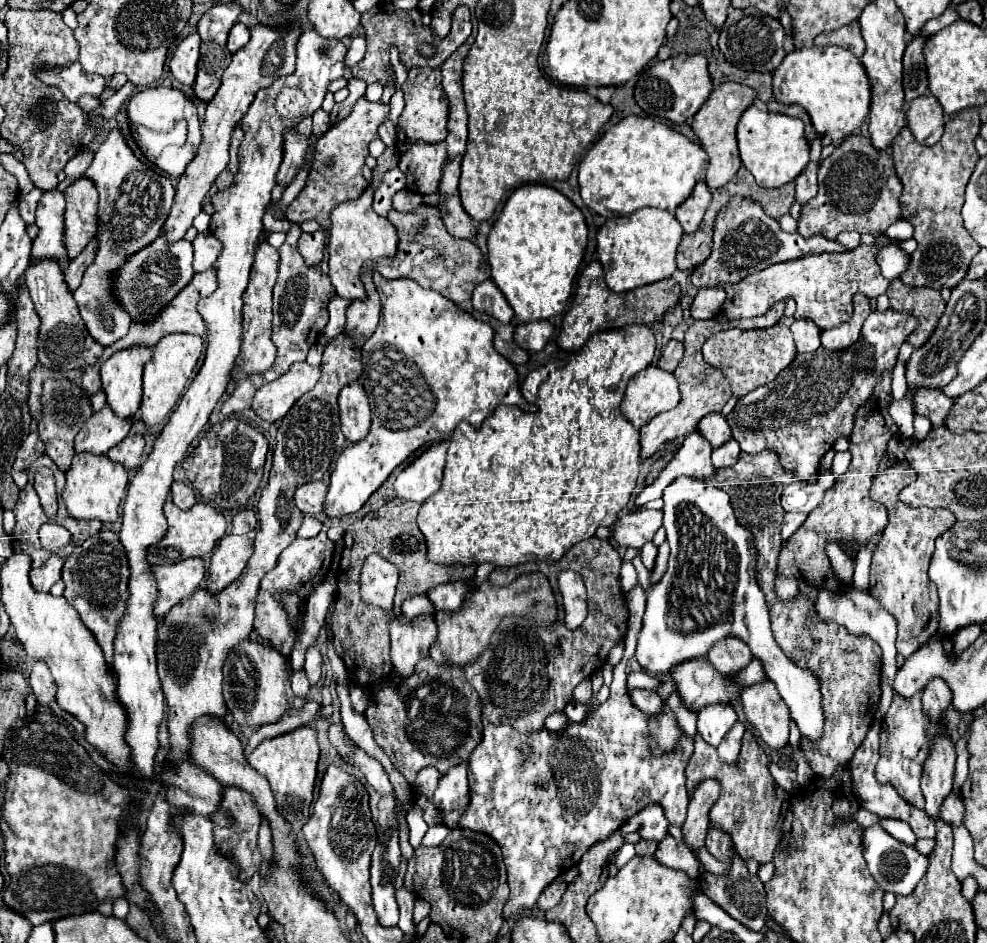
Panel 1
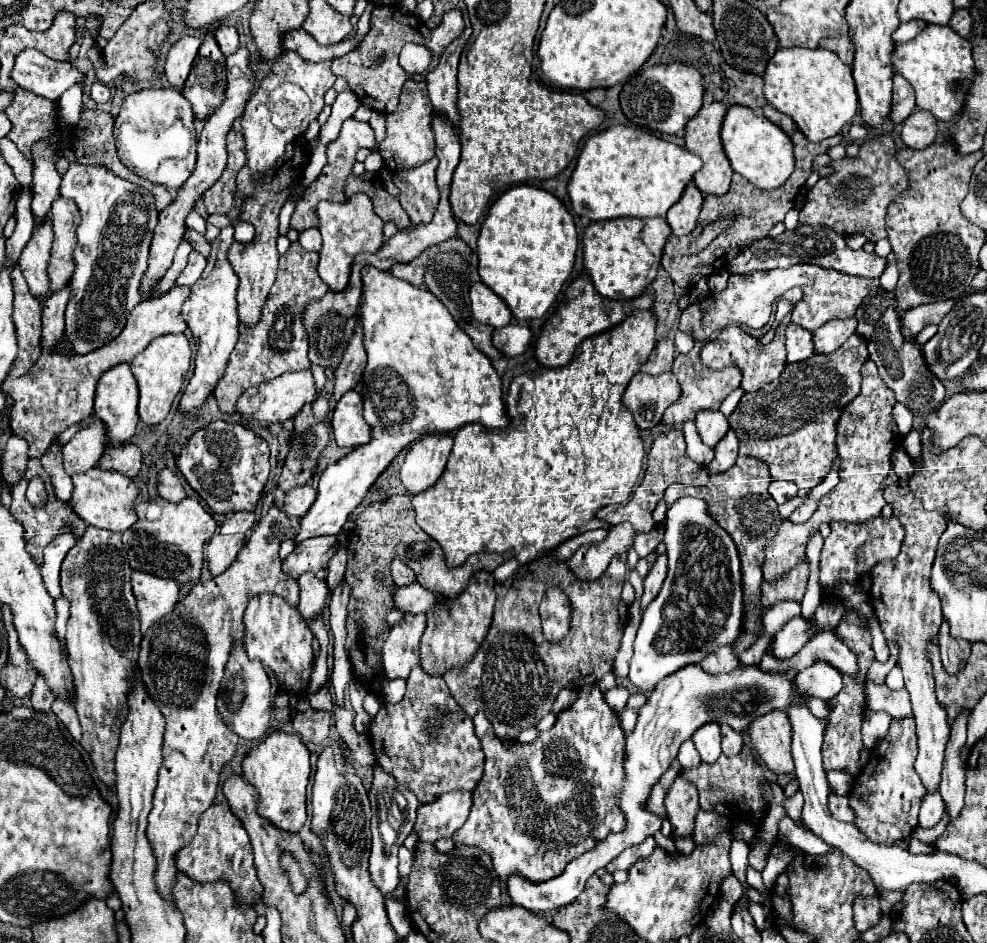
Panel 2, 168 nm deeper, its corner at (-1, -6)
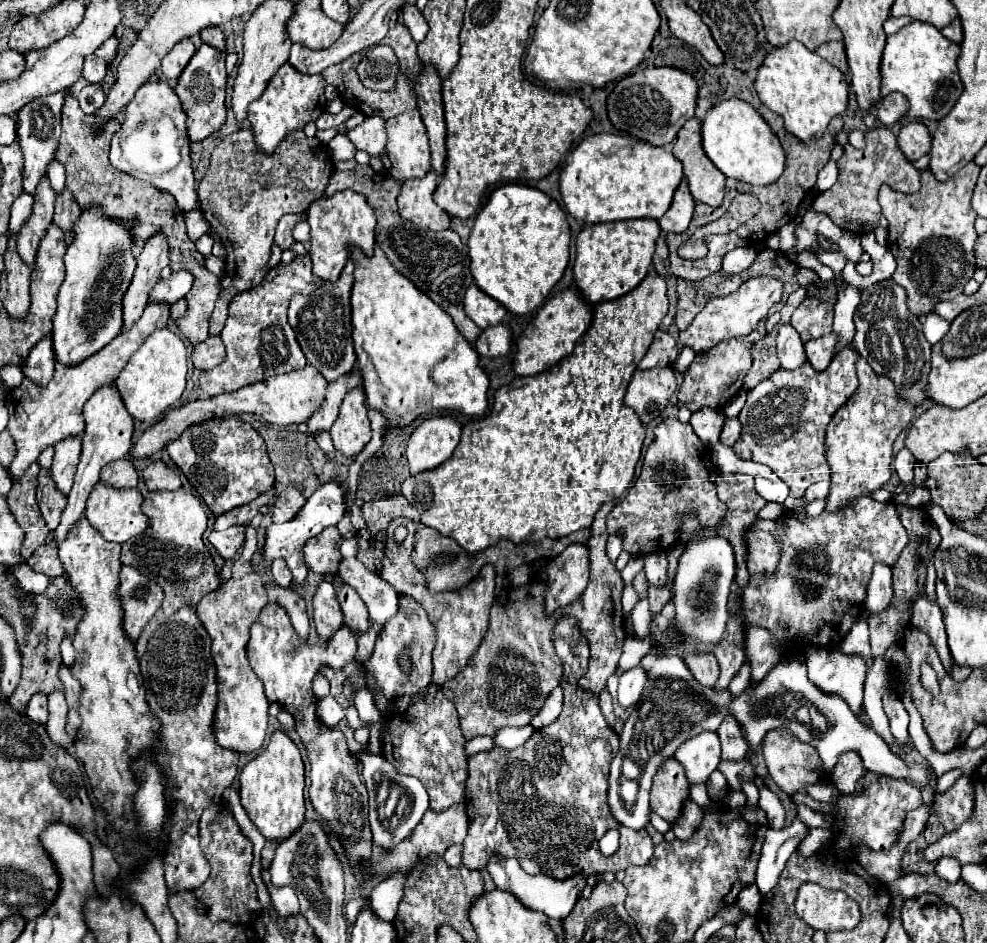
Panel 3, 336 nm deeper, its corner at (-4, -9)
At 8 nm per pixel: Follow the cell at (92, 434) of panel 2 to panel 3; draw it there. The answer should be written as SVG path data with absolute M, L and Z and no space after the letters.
M66 438L62 442L58 442L54 446L54 458L52 458L52 466L50 466L50 476L54 480L54 486L58 492L68 494L74 482L74 474L76 474L76 466L80 460L80 438Z

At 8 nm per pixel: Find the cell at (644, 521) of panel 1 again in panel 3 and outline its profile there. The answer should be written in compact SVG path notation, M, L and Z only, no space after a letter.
M570 544L562 554L548 562L544 570L538 572L538 580L546 578L546 614L556 608L572 604L584 592L588 584L590 562L588 548L584 544Z

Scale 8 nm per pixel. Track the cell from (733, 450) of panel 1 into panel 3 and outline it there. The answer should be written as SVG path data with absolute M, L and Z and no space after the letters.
M726 418L726 424L720 434L720 442L726 446L734 446L734 442L740 438L740 420L738 418Z

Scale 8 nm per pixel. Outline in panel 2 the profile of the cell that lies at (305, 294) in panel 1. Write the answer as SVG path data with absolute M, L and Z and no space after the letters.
M293 241L287 253L279 259L277 281L269 291L261 321L255 327L239 327L239 341L231 353L223 379L215 389L215 399L221 413L237 413L235 403L241 397L241 393L245 393L245 389L271 381L277 375L283 375L285 371L303 371L311 367L311 361L307 357L309 335L305 333L301 313L305 313L305 305L319 301L329 291L329 287L317 275L317 261L319 255L301 249L299 241Z

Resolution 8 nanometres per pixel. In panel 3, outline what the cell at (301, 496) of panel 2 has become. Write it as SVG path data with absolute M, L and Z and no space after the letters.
M294 486L286 488L280 496L276 496L276 502L272 506L272 520L274 522L288 522L292 520L298 510L304 506L306 498L302 496L302 492Z

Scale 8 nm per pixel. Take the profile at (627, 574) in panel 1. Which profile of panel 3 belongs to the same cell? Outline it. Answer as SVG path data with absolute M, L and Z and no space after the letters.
M626 586L624 592L622 592L622 610L624 610L624 616L630 614L630 610L636 606L636 602L640 602L642 594L638 594L632 586Z

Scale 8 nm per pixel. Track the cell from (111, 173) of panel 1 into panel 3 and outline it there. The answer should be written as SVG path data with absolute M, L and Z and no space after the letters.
M98 208L82 212L74 232L76 240L64 256L66 278L58 292L56 314L52 316L52 350L56 352L56 362L64 366L80 364L120 334L122 296L136 268L128 228L102 216Z

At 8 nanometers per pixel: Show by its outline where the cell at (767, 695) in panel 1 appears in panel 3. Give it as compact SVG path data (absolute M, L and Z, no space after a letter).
M776 728L772 732L768 732L764 736L762 742L762 750L764 750L764 758L766 758L766 766L768 772L772 776L772 780L778 784L778 788L786 794L806 794L806 784L814 784L814 782L826 782L828 776L824 772L822 776L822 764L820 764L820 756L816 752L816 748L812 748L810 744L802 744L796 736L792 736L792 732Z

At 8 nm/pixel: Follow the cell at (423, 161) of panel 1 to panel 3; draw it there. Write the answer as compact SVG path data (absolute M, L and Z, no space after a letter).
M430 170L424 178L406 180L398 194L398 212L402 218L418 228L426 230L448 230L450 216L434 202L434 190L438 176Z

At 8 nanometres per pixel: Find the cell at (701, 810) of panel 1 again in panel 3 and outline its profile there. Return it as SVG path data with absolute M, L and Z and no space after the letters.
M668 758L652 780L650 808L666 822L674 822L680 816L682 804L688 796L690 792L682 766L674 758Z

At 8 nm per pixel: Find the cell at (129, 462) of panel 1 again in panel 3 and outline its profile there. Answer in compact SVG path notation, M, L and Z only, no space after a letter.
M116 460L108 466L104 466L104 472L100 472L100 482L108 484L116 490L124 490L124 488L134 488L138 482L138 474L132 466L130 460Z

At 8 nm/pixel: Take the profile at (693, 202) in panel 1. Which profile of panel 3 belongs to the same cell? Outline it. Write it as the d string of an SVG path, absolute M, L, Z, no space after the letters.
M682 180L680 188L676 188L676 196L672 198L672 204L668 212L658 220L658 226L662 232L684 232L692 220L696 202L690 196L688 182Z

